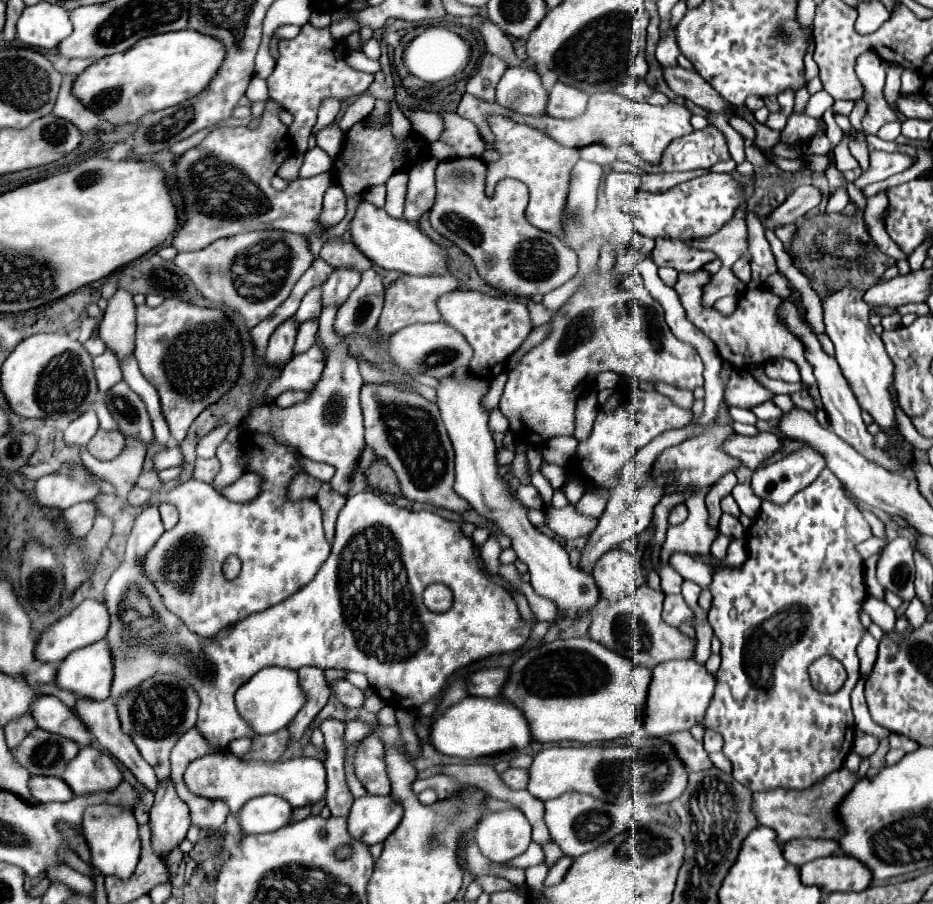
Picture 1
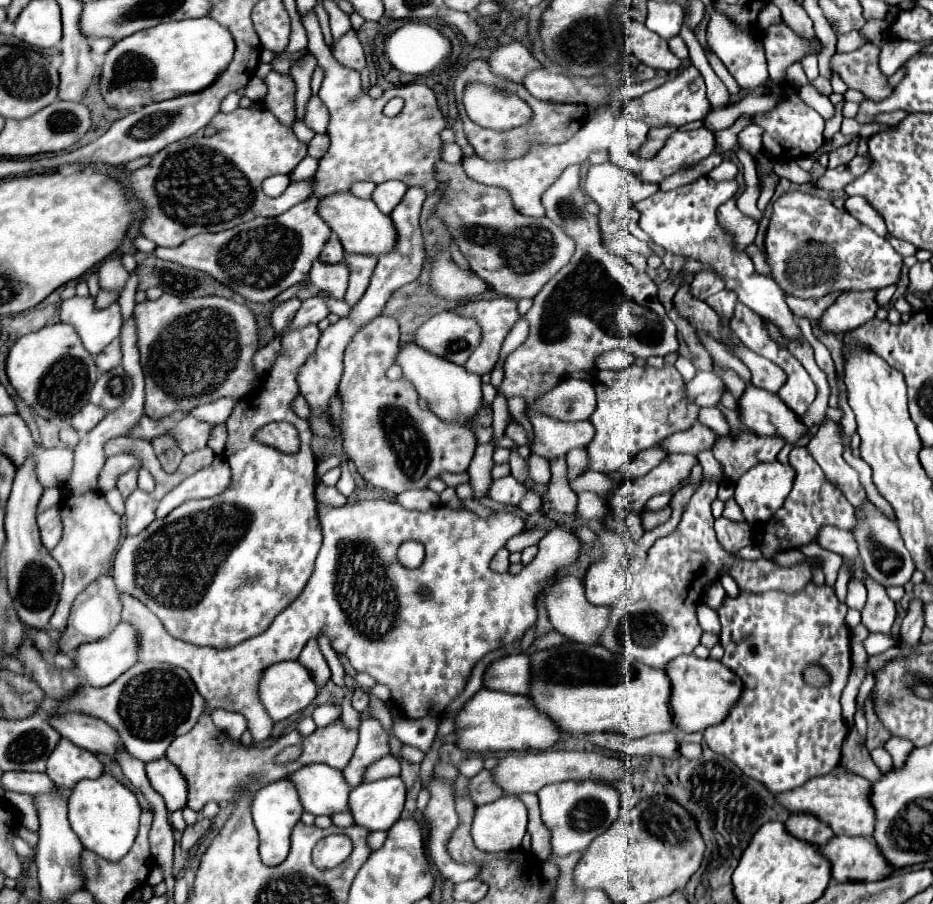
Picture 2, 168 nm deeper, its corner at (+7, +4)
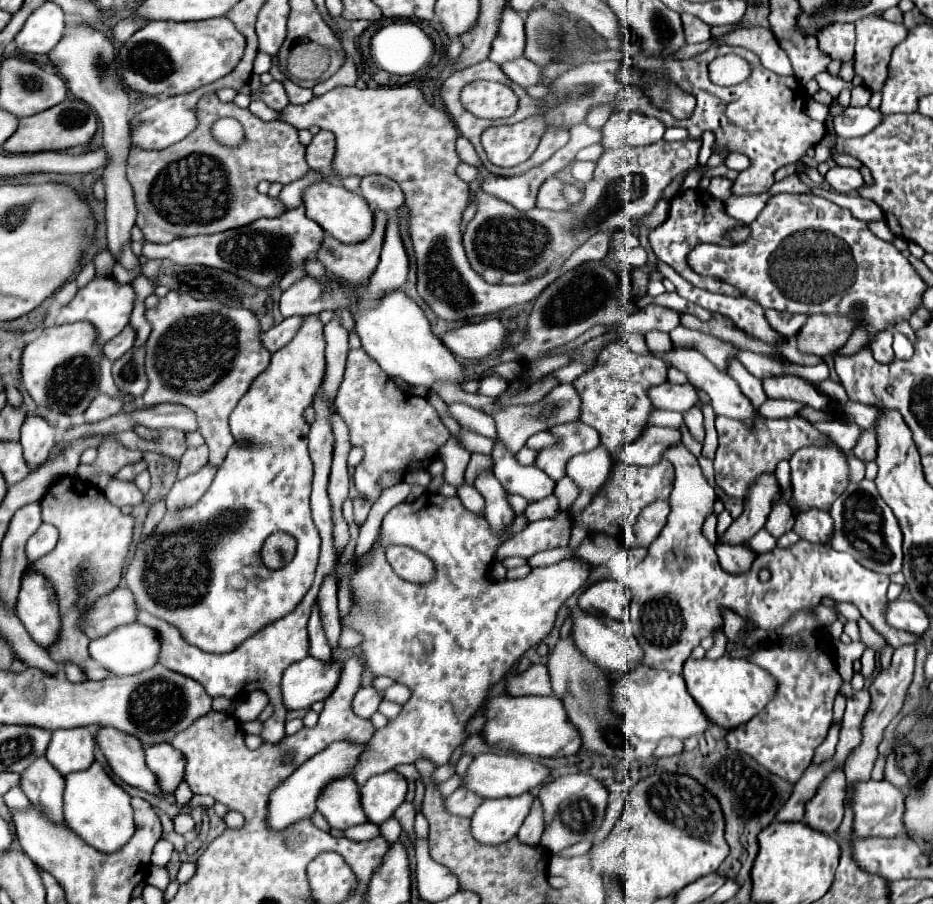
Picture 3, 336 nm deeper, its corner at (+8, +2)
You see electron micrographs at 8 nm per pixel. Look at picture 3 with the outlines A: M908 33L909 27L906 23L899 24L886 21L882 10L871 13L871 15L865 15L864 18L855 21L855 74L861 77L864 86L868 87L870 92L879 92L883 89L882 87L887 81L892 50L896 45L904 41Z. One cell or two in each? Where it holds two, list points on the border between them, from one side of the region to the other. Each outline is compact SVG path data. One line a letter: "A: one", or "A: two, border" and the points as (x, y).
A: one

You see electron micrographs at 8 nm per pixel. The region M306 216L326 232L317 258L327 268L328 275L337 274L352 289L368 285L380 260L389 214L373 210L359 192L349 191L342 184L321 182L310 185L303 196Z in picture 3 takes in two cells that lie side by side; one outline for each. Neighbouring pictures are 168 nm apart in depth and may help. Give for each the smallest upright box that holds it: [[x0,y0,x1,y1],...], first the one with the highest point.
[[303,182,375,244],[317,210,389,290]]

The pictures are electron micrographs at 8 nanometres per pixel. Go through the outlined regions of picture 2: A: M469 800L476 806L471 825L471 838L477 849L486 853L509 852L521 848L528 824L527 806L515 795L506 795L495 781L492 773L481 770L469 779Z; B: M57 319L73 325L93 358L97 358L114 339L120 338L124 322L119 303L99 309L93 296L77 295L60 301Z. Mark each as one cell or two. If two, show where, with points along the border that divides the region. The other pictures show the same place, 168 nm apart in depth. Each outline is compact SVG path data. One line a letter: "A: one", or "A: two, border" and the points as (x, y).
A: two, border (504, 794), (490, 802), (476, 807)
B: one

